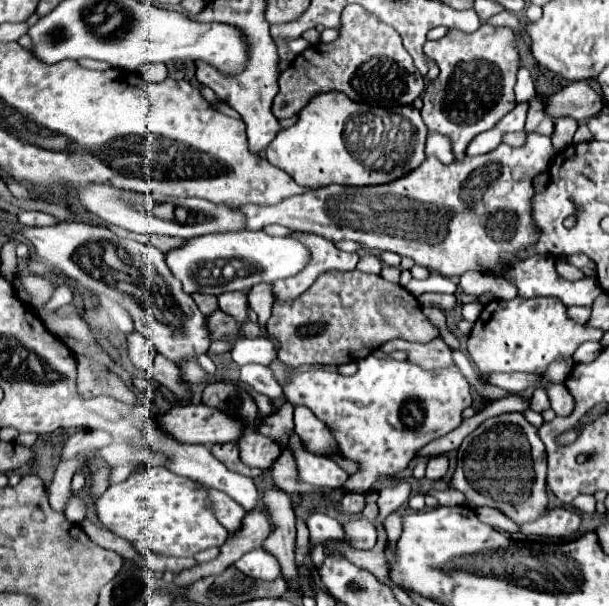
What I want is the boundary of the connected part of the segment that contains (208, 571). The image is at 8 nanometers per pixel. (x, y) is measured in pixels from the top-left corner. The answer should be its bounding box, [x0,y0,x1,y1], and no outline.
[176,509,272,587]

